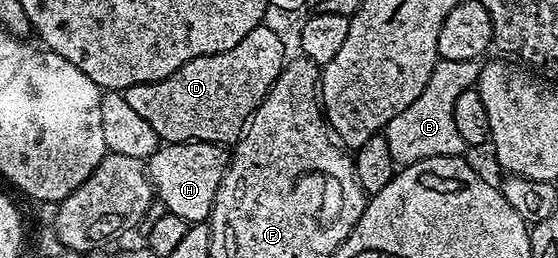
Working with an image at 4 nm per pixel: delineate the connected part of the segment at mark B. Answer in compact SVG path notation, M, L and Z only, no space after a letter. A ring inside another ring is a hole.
M440 59L437 62L434 73L430 73L430 81L426 81L426 89L418 93L418 101L402 109L402 113L391 119L382 132L386 145L390 145L390 157L397 165L409 167L426 157L465 154L466 145L458 133L458 125L454 125L454 101L458 101L458 93L477 86L480 69L481 64L475 59L470 61Z

